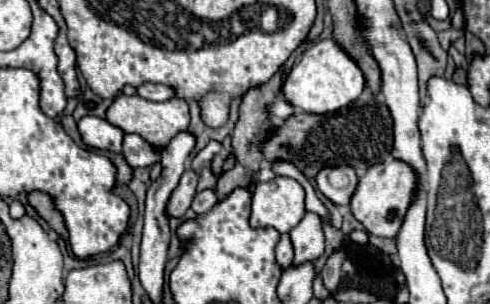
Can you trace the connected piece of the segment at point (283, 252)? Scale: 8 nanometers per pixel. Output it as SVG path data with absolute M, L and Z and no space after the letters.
M281 234L281 240L275 248L275 256L277 256L277 262L281 264L283 270L293 264L293 244L289 240L289 234Z

